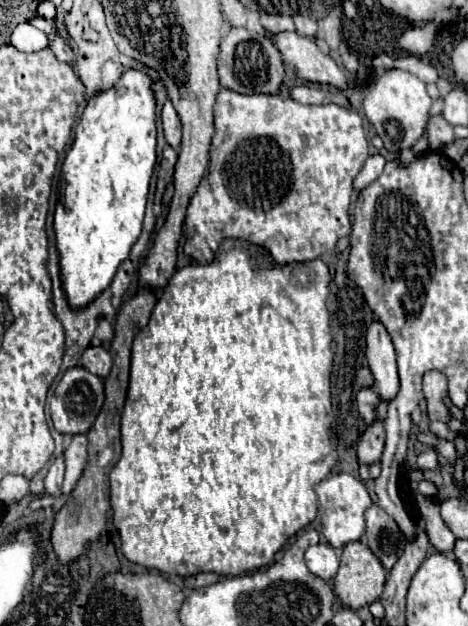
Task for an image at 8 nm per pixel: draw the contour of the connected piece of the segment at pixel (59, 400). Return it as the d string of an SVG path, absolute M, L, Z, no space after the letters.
M72 367L64 373L62 381L58 383L56 391L54 391L54 401L50 403L50 415L52 415L52 423L54 429L58 433L68 433L68 435L78 435L78 433L88 433L88 429L92 427L102 403L104 403L104 385L102 379L92 375L90 371L86 371L84 367Z

